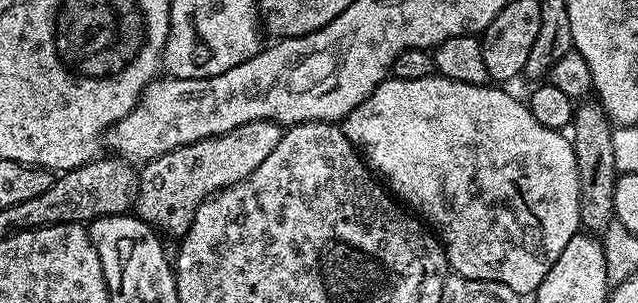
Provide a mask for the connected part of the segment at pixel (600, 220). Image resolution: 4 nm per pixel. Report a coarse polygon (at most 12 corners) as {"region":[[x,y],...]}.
{"region":[[574,106],[579,217],[589,233],[615,223],[619,172],[609,114]]}

